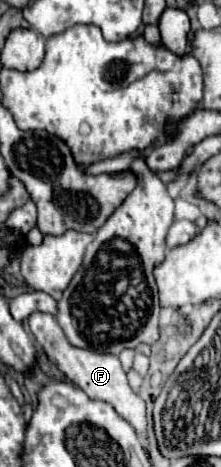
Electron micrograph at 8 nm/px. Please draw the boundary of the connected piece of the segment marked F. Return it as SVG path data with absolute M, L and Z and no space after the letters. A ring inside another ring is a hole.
M35 311L29 315L27 319L31 333L35 335L37 343L43 347L43 351L47 353L47 357L59 367L59 371L71 381L75 383L79 389L83 389L91 399L103 399L109 405L113 405L117 409L117 413L121 413L121 417L125 417L125 421L129 421L133 425L133 429L137 431L137 435L145 435L145 427L147 427L147 417L145 417L145 401L141 401L141 397L129 387L125 371L119 363L119 359L111 353L97 353L93 349L81 349L75 347L67 341L63 329L59 327L57 319L49 313L41 313Z

